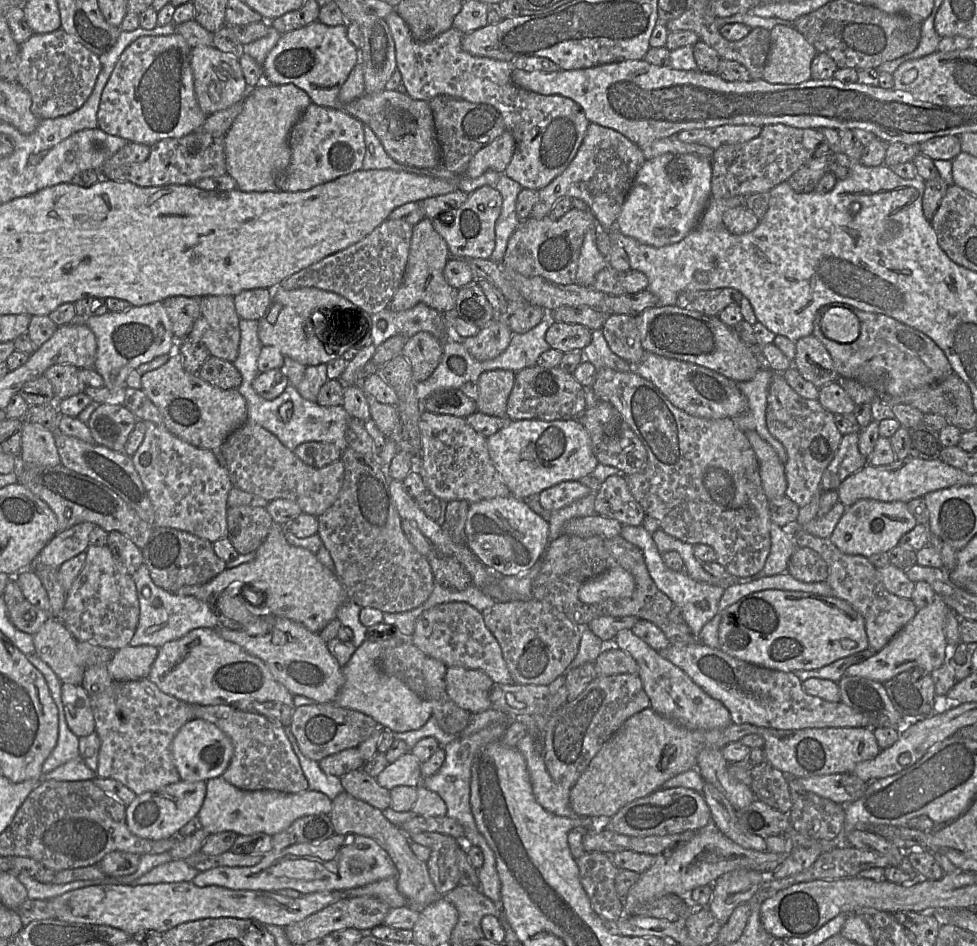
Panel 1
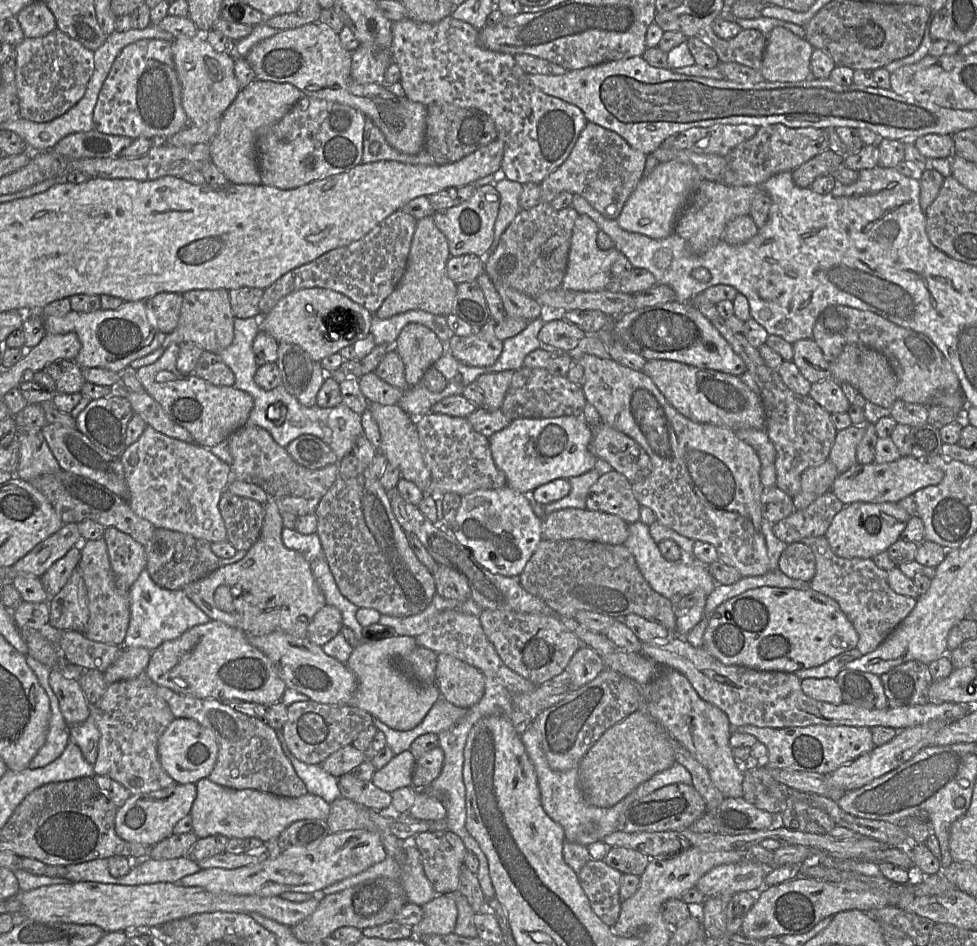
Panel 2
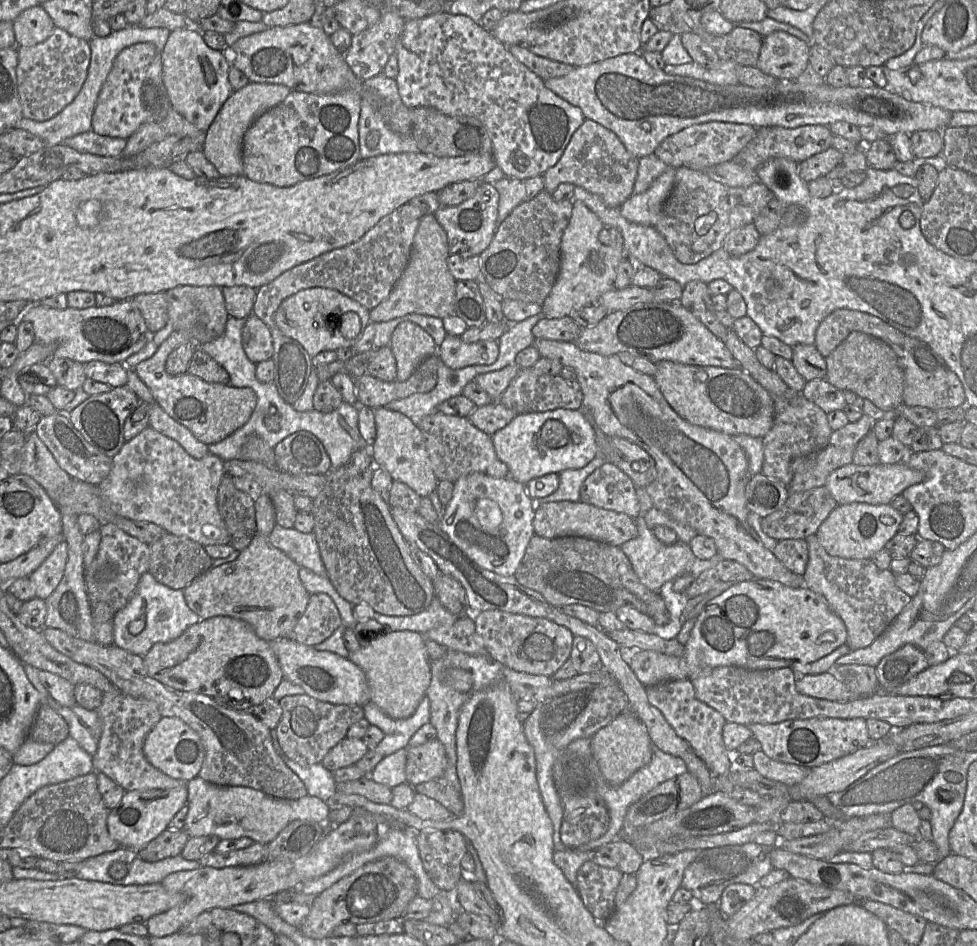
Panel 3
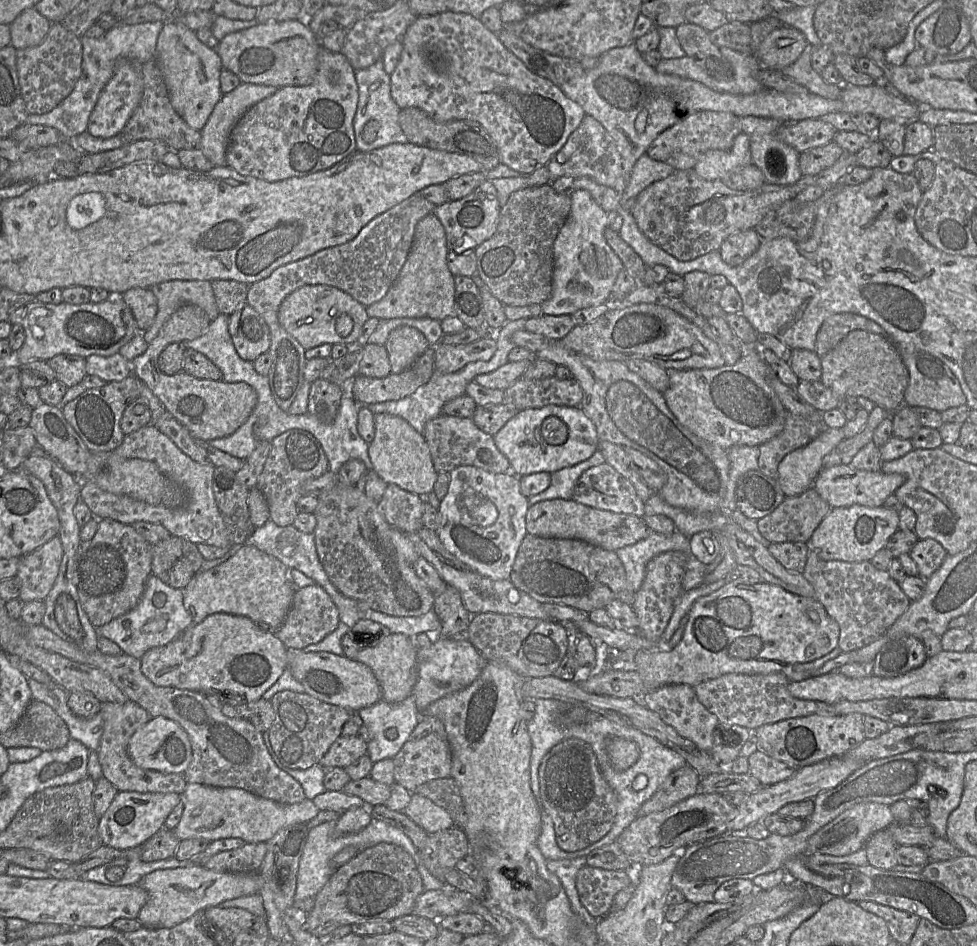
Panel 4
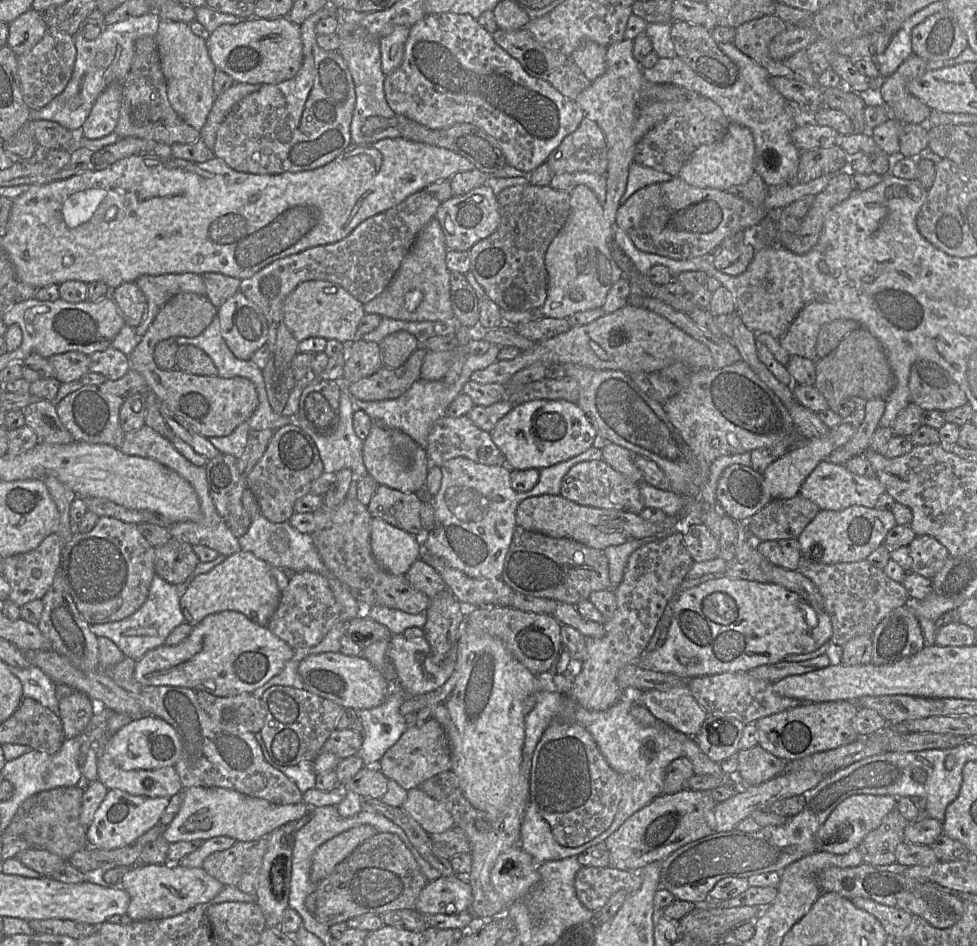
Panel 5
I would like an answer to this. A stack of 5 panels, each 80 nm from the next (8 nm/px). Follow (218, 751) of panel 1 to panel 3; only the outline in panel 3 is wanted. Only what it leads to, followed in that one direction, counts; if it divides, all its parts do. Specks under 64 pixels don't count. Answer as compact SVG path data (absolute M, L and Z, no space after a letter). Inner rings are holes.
M162 717L145 739L144 754L164 774L188 782L198 777L205 758L205 748L199 735L181 719Z

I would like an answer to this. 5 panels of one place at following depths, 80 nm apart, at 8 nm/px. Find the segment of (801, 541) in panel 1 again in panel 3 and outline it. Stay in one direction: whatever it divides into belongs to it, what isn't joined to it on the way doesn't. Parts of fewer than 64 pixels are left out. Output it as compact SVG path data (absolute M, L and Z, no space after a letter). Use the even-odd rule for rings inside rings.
M815 535L805 539L809 560L802 575L804 586L822 595L831 610L838 615L847 629L846 644L839 646L825 657L812 663L794 664L791 669L796 677L833 672L838 658L871 645L910 603L911 597L895 584L890 569L880 570L870 559L845 559L829 555Z

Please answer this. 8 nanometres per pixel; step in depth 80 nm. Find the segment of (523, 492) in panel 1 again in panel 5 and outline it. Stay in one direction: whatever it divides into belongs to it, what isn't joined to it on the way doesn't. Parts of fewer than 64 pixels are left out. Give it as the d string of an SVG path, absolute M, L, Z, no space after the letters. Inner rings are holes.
M532 400L515 405L489 432L511 470L542 469L589 450L597 431L577 403L566 400Z

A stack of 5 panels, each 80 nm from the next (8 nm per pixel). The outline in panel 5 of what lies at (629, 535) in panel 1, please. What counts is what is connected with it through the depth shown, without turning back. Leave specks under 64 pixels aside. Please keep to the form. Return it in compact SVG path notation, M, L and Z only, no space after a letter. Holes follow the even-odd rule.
M658 533L651 537L633 539L619 545L609 546L605 548L603 553L608 559L609 577L612 588L615 589L621 583L627 561L630 555L637 548L650 541L662 538L669 534L670 533Z

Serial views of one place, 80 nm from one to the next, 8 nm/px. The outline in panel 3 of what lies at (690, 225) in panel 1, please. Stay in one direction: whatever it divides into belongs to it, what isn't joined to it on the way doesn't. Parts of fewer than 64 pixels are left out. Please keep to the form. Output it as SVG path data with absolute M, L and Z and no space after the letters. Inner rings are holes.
M669 167L651 186L640 194L632 194L620 207L621 215L630 222L654 227L663 205L670 195L675 182L676 168Z

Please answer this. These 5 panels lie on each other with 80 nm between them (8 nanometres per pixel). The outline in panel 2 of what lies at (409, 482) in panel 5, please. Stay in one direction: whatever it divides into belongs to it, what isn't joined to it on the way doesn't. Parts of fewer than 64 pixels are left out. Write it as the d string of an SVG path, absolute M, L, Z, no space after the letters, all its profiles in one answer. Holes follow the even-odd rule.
M372 402L369 403L368 409L378 424L381 435L378 453L382 453L386 457L388 464L399 468L401 478L413 482L421 491L426 491L431 484L431 474L422 454L416 420L413 420L398 405L382 405Z

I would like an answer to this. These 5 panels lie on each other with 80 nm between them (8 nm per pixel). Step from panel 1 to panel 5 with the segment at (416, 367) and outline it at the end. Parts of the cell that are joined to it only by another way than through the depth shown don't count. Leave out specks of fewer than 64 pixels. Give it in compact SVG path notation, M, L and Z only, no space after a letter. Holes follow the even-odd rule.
M397 331L379 343L383 366L397 369L420 347L417 338L407 331Z

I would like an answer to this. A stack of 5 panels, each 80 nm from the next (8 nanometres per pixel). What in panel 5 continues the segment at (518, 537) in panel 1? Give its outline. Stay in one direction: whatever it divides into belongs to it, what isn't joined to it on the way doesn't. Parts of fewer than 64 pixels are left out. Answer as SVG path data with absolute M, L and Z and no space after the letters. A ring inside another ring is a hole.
M465 457L448 460L441 466L442 484L434 496L436 527L424 532L422 549L443 558L452 567L473 578L501 579L504 560L511 544L516 523L516 509L521 501L511 486L511 469L474 462Z

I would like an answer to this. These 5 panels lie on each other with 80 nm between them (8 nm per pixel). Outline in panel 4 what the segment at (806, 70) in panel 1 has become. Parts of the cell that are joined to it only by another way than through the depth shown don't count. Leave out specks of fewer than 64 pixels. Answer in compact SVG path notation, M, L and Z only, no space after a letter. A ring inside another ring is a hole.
M781 26L764 37L756 57L762 69L781 71L795 62L806 46L805 36L799 30Z

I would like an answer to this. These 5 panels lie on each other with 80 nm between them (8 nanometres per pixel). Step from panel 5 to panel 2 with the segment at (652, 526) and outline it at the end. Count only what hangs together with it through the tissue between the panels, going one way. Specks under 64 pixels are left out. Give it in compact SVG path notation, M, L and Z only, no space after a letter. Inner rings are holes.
M565 508L546 515L541 531L546 540L580 539L619 545L629 536L629 524L614 514Z

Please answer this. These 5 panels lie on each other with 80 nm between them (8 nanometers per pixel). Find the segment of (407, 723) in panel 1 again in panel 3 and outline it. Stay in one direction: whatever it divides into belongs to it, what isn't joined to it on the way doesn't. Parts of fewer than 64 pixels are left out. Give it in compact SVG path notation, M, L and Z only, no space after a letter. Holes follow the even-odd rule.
M395 631L378 636L367 646L351 652L348 660L364 671L370 688L370 702L393 719L405 719L413 715L431 682L431 660L425 638L417 632Z

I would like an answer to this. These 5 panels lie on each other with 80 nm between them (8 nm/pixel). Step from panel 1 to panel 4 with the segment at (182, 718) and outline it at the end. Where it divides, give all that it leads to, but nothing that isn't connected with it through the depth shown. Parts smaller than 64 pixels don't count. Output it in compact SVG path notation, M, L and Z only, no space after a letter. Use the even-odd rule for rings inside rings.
M127 701L123 704L102 703L100 714L104 721L103 733L98 748L98 759L103 777L107 779L119 792L134 791L139 793L177 793L182 795L187 782L183 775L161 773L155 770L145 770L132 761L128 753L128 745L132 735L152 716L137 703Z

